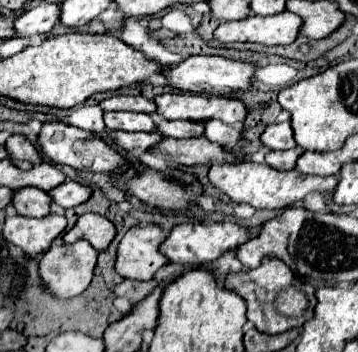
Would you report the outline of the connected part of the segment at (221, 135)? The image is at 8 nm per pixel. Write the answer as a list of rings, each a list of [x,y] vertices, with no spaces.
[[[210,119],[204,123],[206,127],[206,137],[212,141],[212,143],[218,143],[222,147],[234,147],[242,141],[242,131],[238,131],[236,127],[230,127],[222,121],[216,121],[216,119]]]

